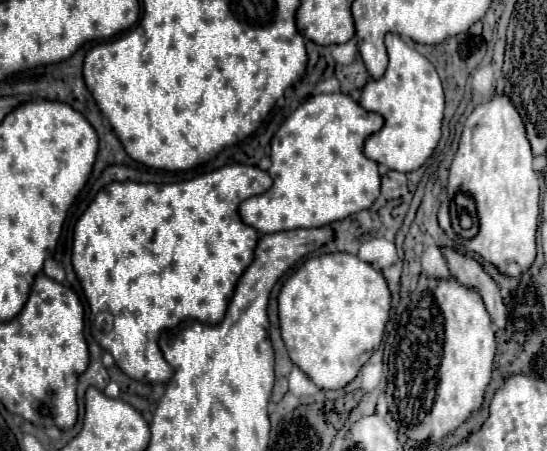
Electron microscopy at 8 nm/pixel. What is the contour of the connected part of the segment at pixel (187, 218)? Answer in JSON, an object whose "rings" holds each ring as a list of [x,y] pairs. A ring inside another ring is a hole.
{"rings":[[[226,165],[226,167],[220,167],[220,169],[210,171],[206,175],[194,177],[190,181],[182,181],[182,183],[170,183],[170,185],[156,187],[154,183],[134,183],[134,181],[120,183],[120,181],[114,181],[114,183],[106,185],[104,189],[100,189],[96,193],[94,201],[86,207],[86,211],[76,221],[76,227],[74,227],[74,247],[72,247],[72,265],[74,265],[74,271],[76,271],[76,277],[78,277],[80,285],[84,289],[84,295],[88,299],[92,315],[96,315],[98,311],[110,311],[112,317],[114,317],[112,331],[110,333],[96,333],[96,341],[106,351],[112,353],[116,365],[126,375],[130,375],[136,381],[144,381],[144,383],[166,383],[172,377],[172,369],[170,369],[170,365],[166,363],[166,359],[160,353],[160,347],[158,347],[160,333],[164,329],[176,327],[184,319],[198,319],[202,323],[220,323],[222,321],[222,317],[226,313],[226,307],[228,307],[228,301],[232,299],[236,281],[246,271],[246,267],[252,263],[254,247],[258,243],[258,233],[240,221],[238,205],[242,203],[242,199],[248,199],[252,195],[264,193],[266,189],[270,189],[270,185],[272,185],[270,175],[266,171],[262,171],[262,169],[258,169],[258,167],[252,167],[252,165]]]}

